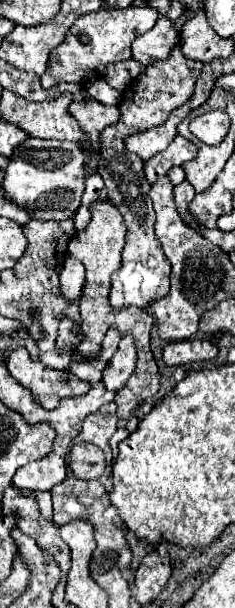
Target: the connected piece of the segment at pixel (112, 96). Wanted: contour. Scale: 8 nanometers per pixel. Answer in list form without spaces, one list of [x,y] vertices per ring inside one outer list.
[[[103,78],[88,83],[86,91],[88,91],[90,97],[100,101],[102,105],[118,105],[122,100],[121,93],[110,87]]]

